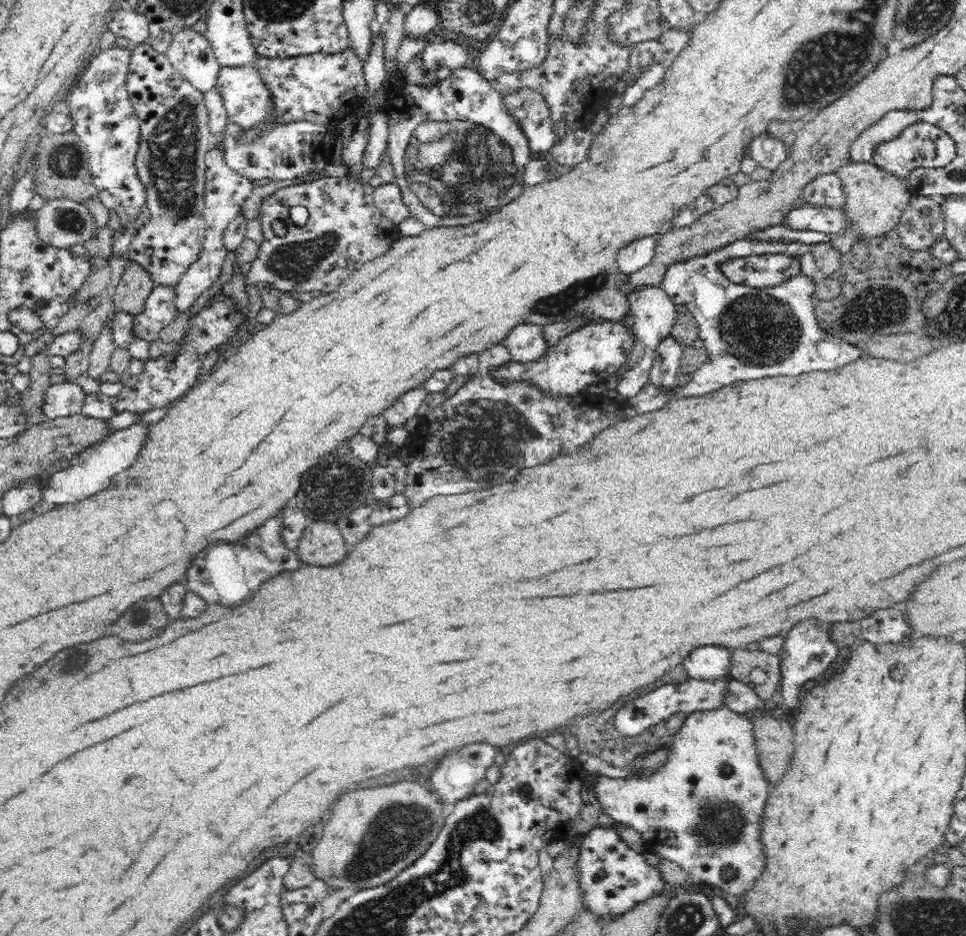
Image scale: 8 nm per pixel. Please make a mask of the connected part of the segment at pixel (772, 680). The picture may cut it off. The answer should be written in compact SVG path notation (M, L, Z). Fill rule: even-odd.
M760 649L742 650L742 652L736 652L736 650L733 650L731 673L736 681L743 682L744 684L750 685L754 688L762 703L765 700L772 698L772 694L778 690L780 680L779 656L774 654L766 654Z

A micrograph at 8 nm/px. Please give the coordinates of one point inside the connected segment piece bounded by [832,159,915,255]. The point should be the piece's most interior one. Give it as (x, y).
(875, 197)

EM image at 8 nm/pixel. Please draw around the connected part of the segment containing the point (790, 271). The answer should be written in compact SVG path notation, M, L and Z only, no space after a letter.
M762 255L726 259L721 271L734 284L762 288L775 286L801 269L798 260L782 255Z

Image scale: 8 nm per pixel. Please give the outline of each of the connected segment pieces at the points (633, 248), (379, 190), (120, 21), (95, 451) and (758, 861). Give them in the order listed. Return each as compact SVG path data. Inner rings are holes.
M646 236L621 248L617 254L617 269L629 275L644 268L644 265L647 265L654 256L656 242L657 240L652 236Z
M375 183L373 190L374 206L380 211L380 214L387 219L390 225L398 225L408 218L407 208L401 201L399 188L392 184Z
M122 4L122 8L116 8L116 12L112 12L109 22L106 36L123 36L130 44L146 42L149 26L144 14L132 12Z
M139 417L137 421L134 421L134 424L130 424L130 426L126 426L126 428L117 430L114 433L109 433L100 442L86 446L77 455L69 459L71 462L69 468L51 475L50 482L48 482L46 488L42 489L42 500L54 502L54 504L68 504L68 502L74 502L74 500L84 500L84 498L92 496L94 492L106 488L108 478L116 474L116 472L112 472L112 466L118 472L128 468L138 457L138 452L144 446L148 434L149 425L146 422L142 422Z
M726 706L688 715L673 736L665 761L648 774L624 778L600 775L594 792L610 818L634 828L643 846L652 850L658 862L672 862L683 873L688 872L695 882L726 895L742 897L756 886L766 868L766 848L760 838L772 784L763 767L755 749L752 721Z

